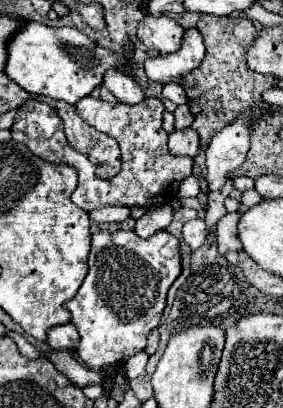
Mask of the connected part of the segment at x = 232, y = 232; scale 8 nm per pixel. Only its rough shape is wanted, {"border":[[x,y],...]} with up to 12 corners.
{"border":[[226,213],[218,221],[218,251],[240,251],[240,213]]}

